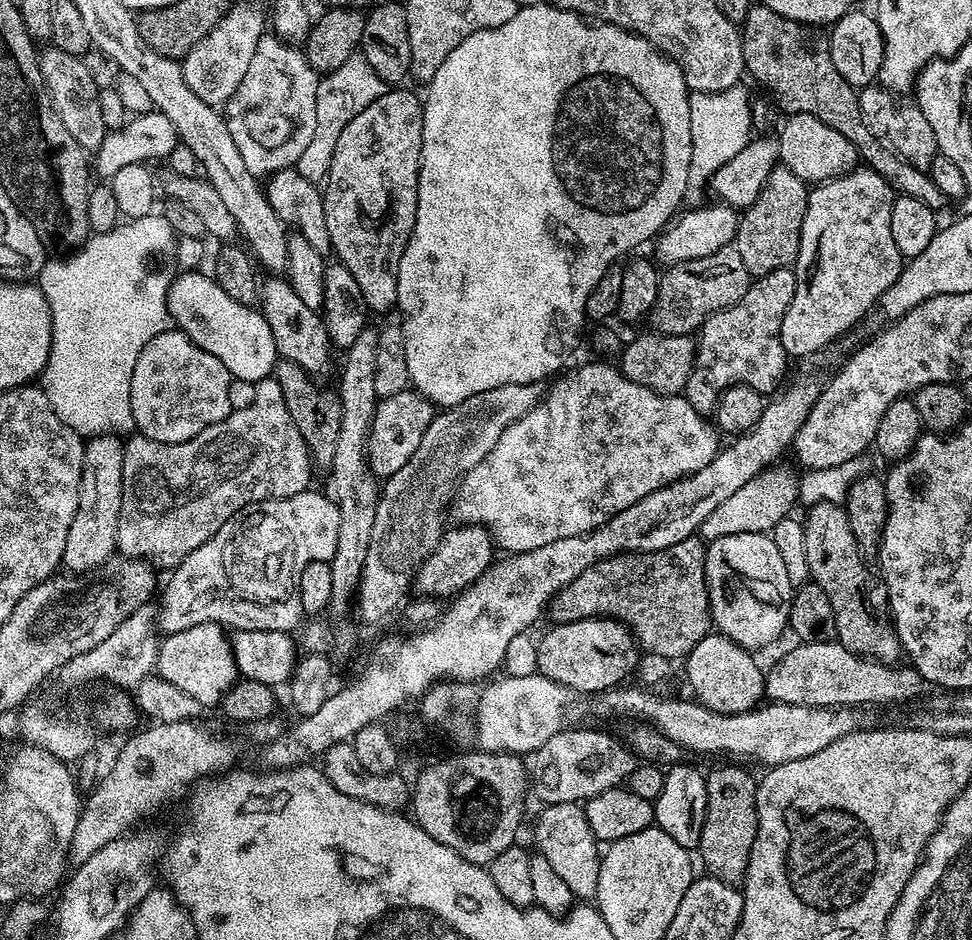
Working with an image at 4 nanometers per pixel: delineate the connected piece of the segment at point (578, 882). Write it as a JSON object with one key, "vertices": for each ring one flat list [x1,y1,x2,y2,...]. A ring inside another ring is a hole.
{"vertices":[[554,803,545,805,534,826,535,848,539,855,546,858,554,871,561,875,562,882,570,887,573,897,590,900,597,892,600,873,600,844,589,823,583,805,574,803]]}

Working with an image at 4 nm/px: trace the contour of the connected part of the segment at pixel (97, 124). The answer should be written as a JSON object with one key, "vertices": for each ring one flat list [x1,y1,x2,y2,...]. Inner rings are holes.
{"vertices":[[53,46,45,48,48,49,39,53,38,63,44,79,44,88,50,94,54,110,58,118,62,118,66,130,70,130,74,142,78,142,86,150,95,150,106,135,104,108,100,105,100,88,81,57]]}

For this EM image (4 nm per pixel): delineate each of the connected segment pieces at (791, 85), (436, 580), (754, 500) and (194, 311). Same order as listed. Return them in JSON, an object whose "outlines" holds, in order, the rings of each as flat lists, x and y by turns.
{"outlines":[[[763,2,753,3,746,14,740,41,742,42,742,58,744,71,753,76,770,95,776,99,778,107,784,114,797,112,810,114,818,118,830,130,838,130,849,142,854,142,857,157,874,174,881,176,891,186,893,193,910,198,918,198,918,202,926,202,933,210,940,210,946,204,942,190,934,186,927,171,907,164,898,158,874,134,866,122,862,122,862,110,858,110,858,92,838,70,834,70,834,62,830,58,828,36,811,24,800,24,796,20,786,18,774,10,770,10]],[[460,524,456,529,445,531,444,537,438,542,436,551,430,553,416,572,414,588,421,597,441,598,455,597,469,588,494,562,494,541,492,533,480,524]],[[769,466,758,473,742,490,737,490,726,498,726,502,719,504,717,508,702,522,698,533,699,539,711,542,718,538,730,538,730,534,768,534,790,516,792,507,797,507,800,495,800,482,794,475,788,472,779,472,776,466]],[[184,270,180,277,173,279,168,285,168,315,171,323,181,332,185,332,206,354,214,354,222,366,230,373,233,380,266,380,273,375,278,353,274,346,274,334,270,334,270,326,266,318,253,305,234,302,222,286,211,275,203,276,200,270]]]}

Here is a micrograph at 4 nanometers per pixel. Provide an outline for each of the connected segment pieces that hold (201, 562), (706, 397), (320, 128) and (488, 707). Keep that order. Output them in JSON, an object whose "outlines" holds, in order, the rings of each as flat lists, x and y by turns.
{"outlines":[[[309,490,281,500,263,500,235,512,198,550,171,569,172,577,164,593,163,588,159,593,159,631,181,632,202,622,222,624,232,630,292,632,296,627,299,629,305,613,298,598,298,578,302,578,302,570,306,570,310,561,332,561,338,546,338,506,331,496,320,492]],[[792,268,770,270,770,274,753,279,752,285,746,290,746,294,742,294,737,304,721,312,715,312,713,316,704,320,698,329,694,366,690,370,690,378,682,393,690,402,690,406,694,406,694,410,701,414,715,413,720,395,735,384,745,384,765,394,775,393,781,387,780,379,790,363,788,351,782,346,782,318,790,302,794,302,795,289,796,274]],[[362,54,346,58,346,62,342,62,342,66,338,66,338,70,327,73,321,79,316,95,318,122,314,130,314,138,310,138,310,146,306,146,306,150,302,150,302,158,298,158,298,162,295,164,295,168,302,174,302,178,313,182,327,180,330,158,334,158,334,146,338,143,338,134,342,134,342,130,346,130,346,122,350,122,350,118,362,114,362,110,366,110,366,106,370,106,375,100,380,100,384,91,386,91,384,80,378,78,378,74,374,74,370,62,366,62,366,58]],[[531,675,504,676,501,680,493,679,491,681,493,684,485,692,483,689,479,693,479,751,531,754,539,750,546,742,550,742,554,734,563,732,573,723,572,718,576,712,574,706,578,700,576,691,545,676]]]}

